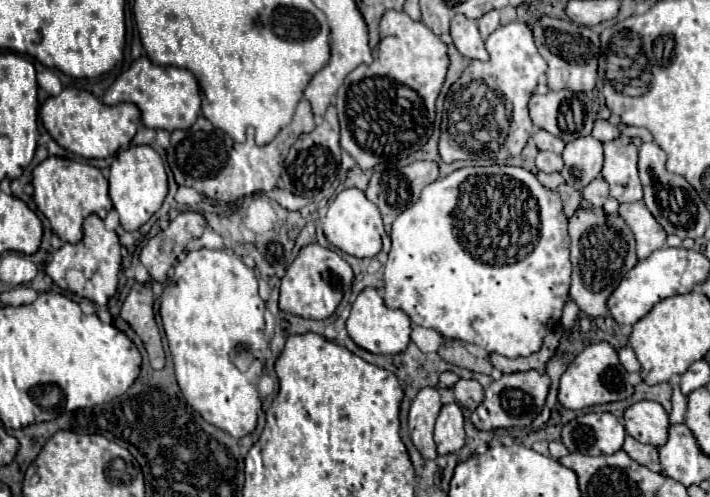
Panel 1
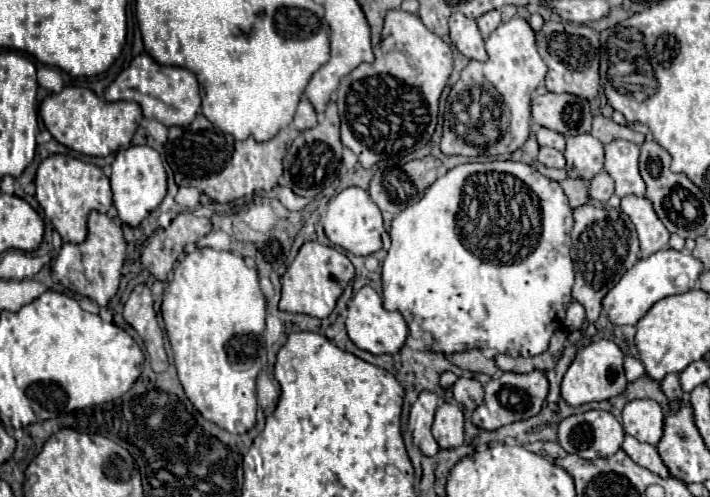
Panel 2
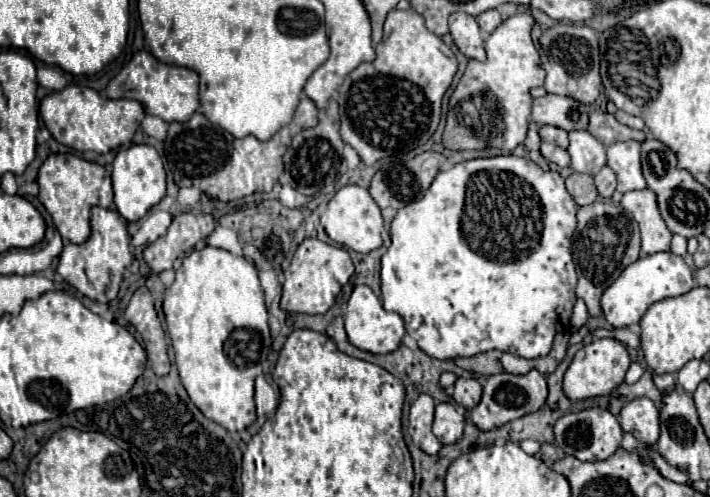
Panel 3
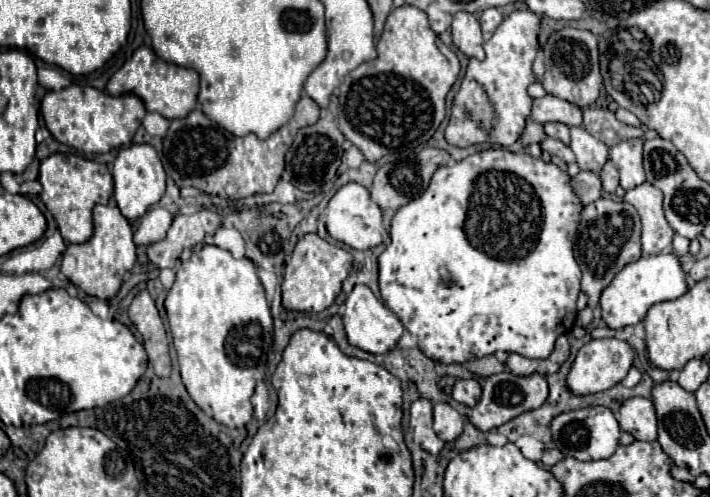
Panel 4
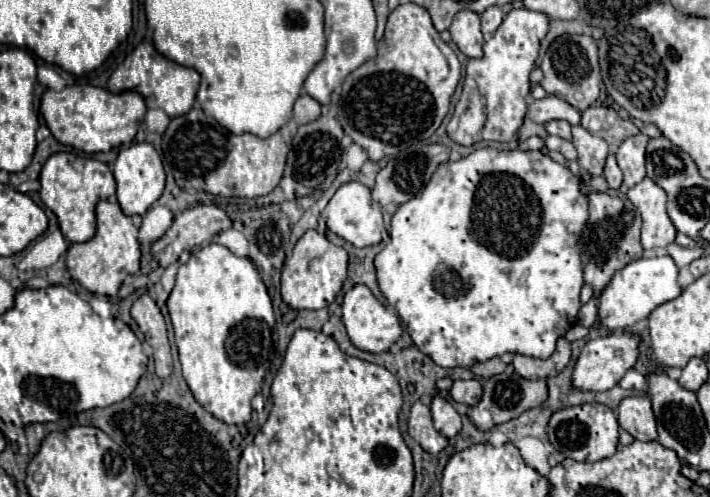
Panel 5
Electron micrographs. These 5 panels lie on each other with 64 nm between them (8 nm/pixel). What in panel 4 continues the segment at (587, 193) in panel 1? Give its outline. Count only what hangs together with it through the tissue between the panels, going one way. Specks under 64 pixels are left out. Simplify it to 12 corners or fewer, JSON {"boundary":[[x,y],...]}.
{"boundary":[[610,160],[604,164],[600,178],[606,194],[620,186],[618,170]]}

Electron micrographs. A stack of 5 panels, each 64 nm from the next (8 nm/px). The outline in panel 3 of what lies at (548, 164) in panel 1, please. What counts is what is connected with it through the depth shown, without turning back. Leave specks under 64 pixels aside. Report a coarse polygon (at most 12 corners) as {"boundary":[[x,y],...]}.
{"boundary":[[542,142],[546,160],[562,166],[570,164],[570,154],[558,144]]}

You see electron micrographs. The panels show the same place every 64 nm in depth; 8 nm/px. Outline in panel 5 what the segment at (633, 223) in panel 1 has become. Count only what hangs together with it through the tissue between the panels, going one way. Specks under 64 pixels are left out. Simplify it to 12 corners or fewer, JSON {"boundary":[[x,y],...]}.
{"boundary":[[644,178],[628,190],[642,214],[642,246],[666,248],[676,228],[666,192]]}

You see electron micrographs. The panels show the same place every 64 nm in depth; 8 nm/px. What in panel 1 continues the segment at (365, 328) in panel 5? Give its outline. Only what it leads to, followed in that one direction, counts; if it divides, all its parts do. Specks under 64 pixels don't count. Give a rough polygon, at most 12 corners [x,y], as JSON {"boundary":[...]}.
{"boundary":[[364,288],[346,320],[350,338],[372,354],[400,354],[410,320]]}

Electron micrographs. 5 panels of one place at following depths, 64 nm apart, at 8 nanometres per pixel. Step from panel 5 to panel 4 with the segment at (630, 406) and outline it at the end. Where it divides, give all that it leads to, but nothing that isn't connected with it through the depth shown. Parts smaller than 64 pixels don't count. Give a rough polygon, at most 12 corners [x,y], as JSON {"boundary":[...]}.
{"boundary":[[648,398],[618,410],[620,428],[636,440],[656,440],[656,412]]}

